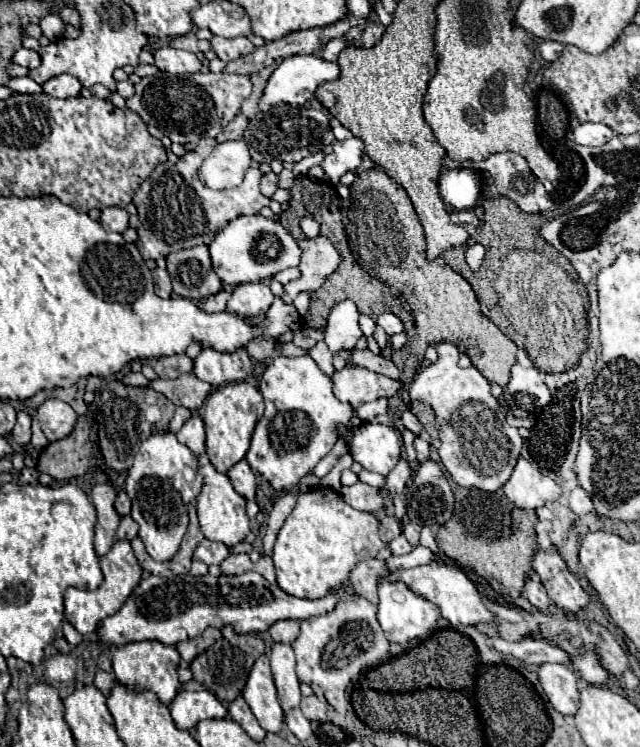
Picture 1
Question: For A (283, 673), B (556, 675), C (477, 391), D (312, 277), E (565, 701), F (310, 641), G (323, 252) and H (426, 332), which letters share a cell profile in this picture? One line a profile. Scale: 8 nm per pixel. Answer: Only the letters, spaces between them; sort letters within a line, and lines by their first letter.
A
B E
C
D G
F
H

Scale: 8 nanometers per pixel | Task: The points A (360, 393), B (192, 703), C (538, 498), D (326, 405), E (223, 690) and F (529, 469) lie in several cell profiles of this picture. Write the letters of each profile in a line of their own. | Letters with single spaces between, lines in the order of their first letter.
A
B
C F
D
E

